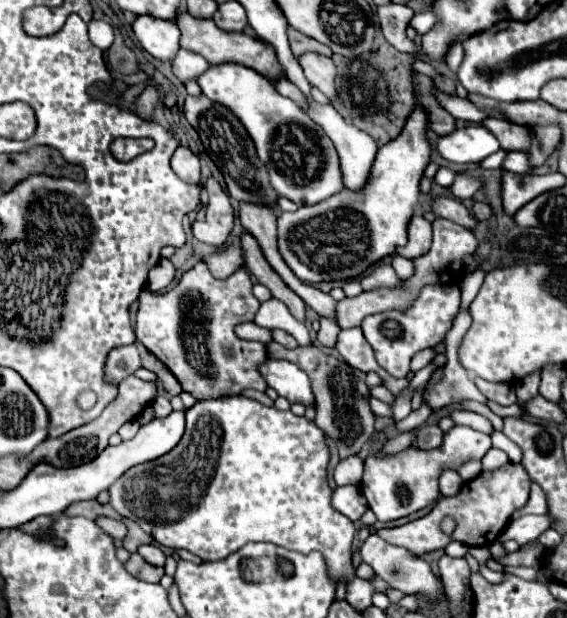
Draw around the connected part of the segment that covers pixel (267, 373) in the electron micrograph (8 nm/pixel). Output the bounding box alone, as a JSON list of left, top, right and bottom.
[260,360,316,406]

